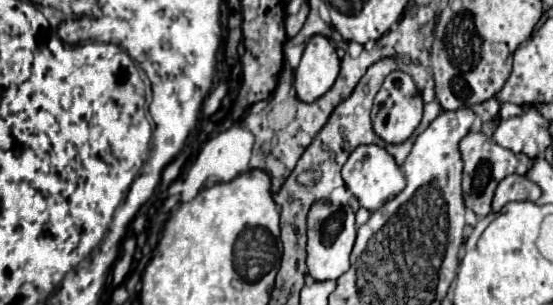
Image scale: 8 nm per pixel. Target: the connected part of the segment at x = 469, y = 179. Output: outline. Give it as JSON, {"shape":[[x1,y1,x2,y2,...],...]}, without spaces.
{"shape":[[470,131,462,141,460,141,460,153,464,161,464,173,462,173,462,191,464,191,464,203,468,209,472,209,476,215,488,215,494,189,496,185,510,173,520,173,526,175,530,167,534,165,536,159,526,159,526,155,514,155,512,151,506,151,504,147,498,147,490,139,490,133,486,131]]}

